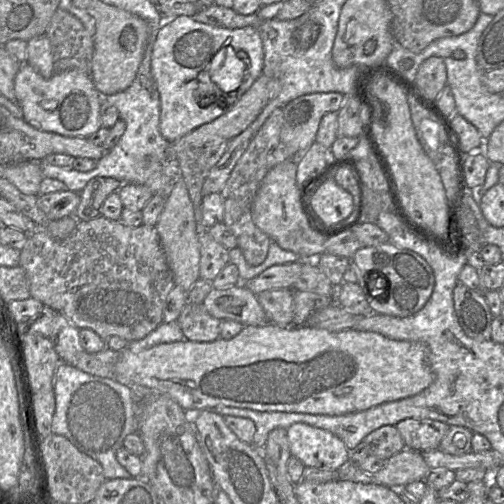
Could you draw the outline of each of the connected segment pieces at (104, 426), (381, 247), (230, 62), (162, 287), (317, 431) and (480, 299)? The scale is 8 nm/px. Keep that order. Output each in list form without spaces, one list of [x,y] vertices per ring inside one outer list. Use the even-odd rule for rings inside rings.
[[[60,362],[56,368],[54,377],[54,393],[55,393],[55,413],[53,415],[51,431],[53,434],[58,434],[66,437],[79,451],[90,456],[100,463],[103,468],[105,479],[115,478],[131,478],[130,473],[117,461],[116,452],[123,446],[124,438],[132,432],[138,432],[138,406],[136,402],[136,395],[133,388],[129,385],[122,384],[114,378],[105,378],[86,373],[77,367],[70,365],[66,362]]]
[[[391,242],[361,247],[351,260],[357,265],[357,284],[362,288],[372,312],[405,318],[420,311],[431,297],[435,278],[430,265],[417,253],[399,248]]]
[[[179,16],[174,20],[168,20],[165,22],[162,20],[162,25],[156,33],[156,40],[154,41],[152,50],[152,61],[151,61],[151,71],[155,79],[157,89],[160,95],[160,124],[159,129],[161,135],[168,140],[173,142],[182,136],[188,134],[192,130],[198,128],[199,126],[209,123],[216,118],[223,115],[227,110],[229,110],[240,98],[241,96],[252,86],[256,79],[262,74],[264,67],[264,51],[262,40],[258,30],[254,27],[247,26],[244,28],[228,29],[223,27],[216,27],[208,25],[205,23],[199,23],[189,16]],[[213,96],[217,100],[217,105],[208,106],[209,98]]]
[[[102,215],[79,221],[64,239],[54,238],[38,228],[28,235],[20,251],[19,266],[25,270],[32,298],[64,315],[79,329],[92,329],[104,340],[116,335],[131,342],[152,332],[163,322],[165,300],[175,286],[155,226],[130,227]]]
[[[297,422],[286,431],[291,455],[306,467],[337,470],[350,460],[344,442],[328,430]]]
[[[458,282],[453,291],[453,302],[455,314],[464,333],[479,342],[491,340],[491,323],[494,316],[484,294]]]

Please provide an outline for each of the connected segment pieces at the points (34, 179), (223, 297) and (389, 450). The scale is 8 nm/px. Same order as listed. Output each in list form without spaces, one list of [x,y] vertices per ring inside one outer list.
[[[24,161],[5,165],[2,177],[10,181],[17,189],[27,195],[39,195],[44,179],[41,161]]]
[[[242,283],[224,289],[213,288],[202,303],[211,316],[221,320],[234,320],[244,326],[270,323],[257,295]]]
[[[394,425],[382,426],[369,433],[363,441],[369,455],[389,459],[406,448],[406,444]]]

